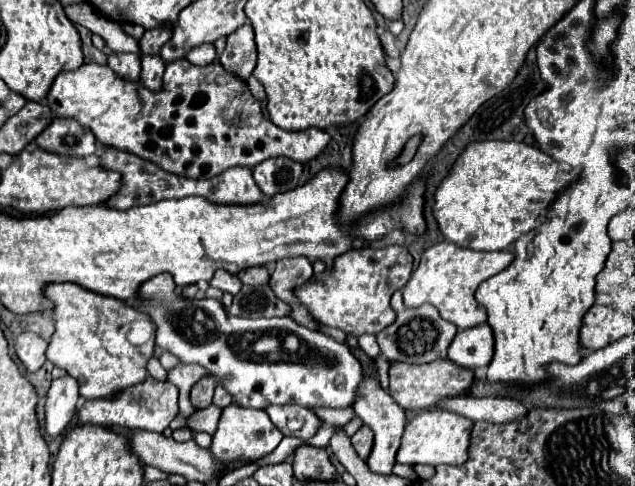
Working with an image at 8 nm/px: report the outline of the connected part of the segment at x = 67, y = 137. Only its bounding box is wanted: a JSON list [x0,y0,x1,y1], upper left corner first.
[35,118,95,158]

